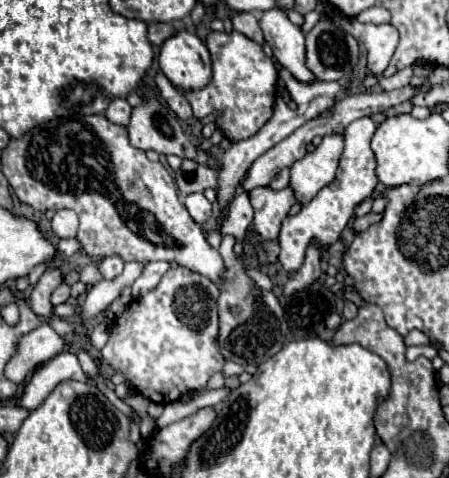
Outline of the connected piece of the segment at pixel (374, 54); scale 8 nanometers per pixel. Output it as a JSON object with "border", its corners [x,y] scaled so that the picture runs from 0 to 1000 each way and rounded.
{"border":[[[771,33],[753,38],[757,59],[775,71],[788,71],[820,109],[820,142],[833,159],[846,159],[882,105],[886,63],[873,50],[802,50],[797,42],[780,42]]]}

